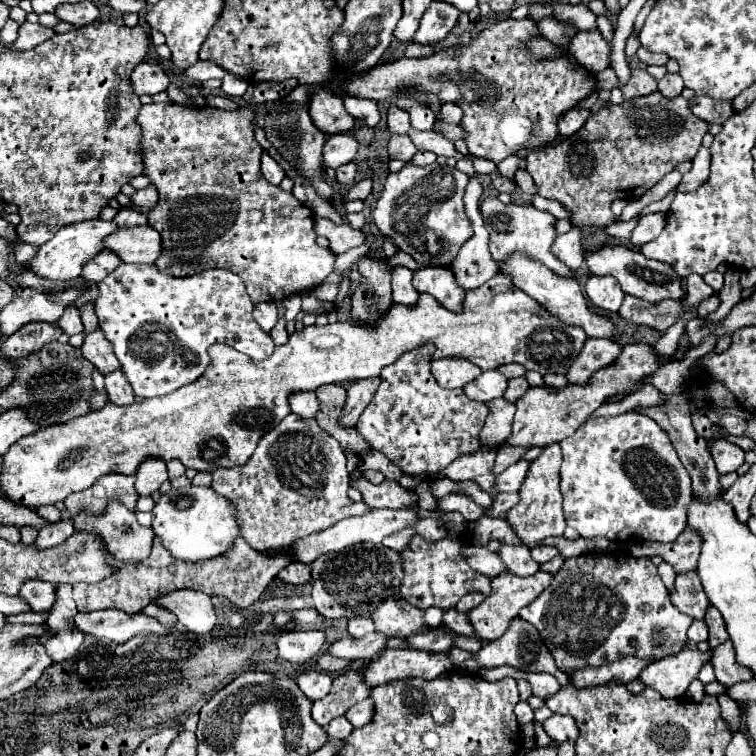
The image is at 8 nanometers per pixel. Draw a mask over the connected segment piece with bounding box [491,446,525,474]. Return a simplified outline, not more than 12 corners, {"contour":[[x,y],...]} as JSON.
{"contour":[[503,446],[497,450],[493,474],[501,474],[521,458],[523,448]]}

